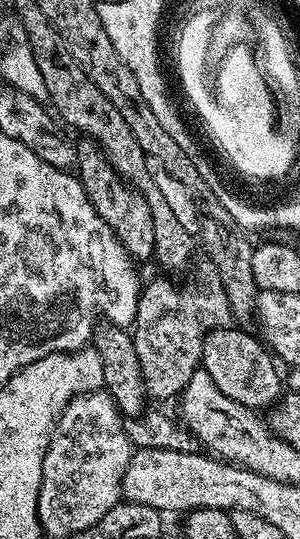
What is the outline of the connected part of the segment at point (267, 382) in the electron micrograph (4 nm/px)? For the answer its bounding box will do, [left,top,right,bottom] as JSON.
[200,326,282,410]

